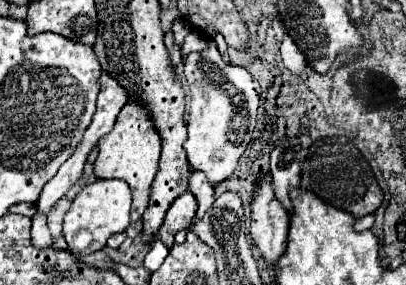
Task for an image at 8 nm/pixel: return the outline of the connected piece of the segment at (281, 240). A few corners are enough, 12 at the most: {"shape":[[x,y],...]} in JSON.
{"shape":[[261,180],[251,238],[267,266],[285,256],[289,212]]}

